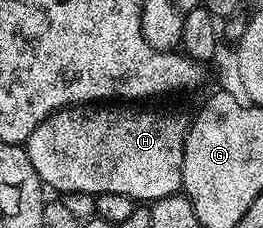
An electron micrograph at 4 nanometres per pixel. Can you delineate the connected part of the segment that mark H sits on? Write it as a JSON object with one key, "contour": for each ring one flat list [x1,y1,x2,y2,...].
{"contour":[[84,104,57,110,34,132,26,143,30,164,38,172,41,183,49,191,66,194,105,194,122,192,144,204,157,198,181,193,184,185,184,141,188,135,189,119,180,114,159,114,156,110,135,110,132,104]]}

